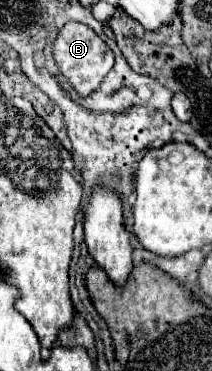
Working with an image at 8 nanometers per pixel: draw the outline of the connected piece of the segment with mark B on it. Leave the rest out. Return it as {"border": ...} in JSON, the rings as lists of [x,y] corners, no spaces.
{"border":[[[68,22],[58,30],[58,36],[52,46],[52,54],[54,54],[54,60],[56,60],[62,76],[70,80],[70,84],[74,86],[78,96],[88,96],[96,88],[100,88],[102,78],[114,66],[112,50],[104,44],[104,40],[100,36],[96,36],[86,24],[80,24],[80,22]]]}

